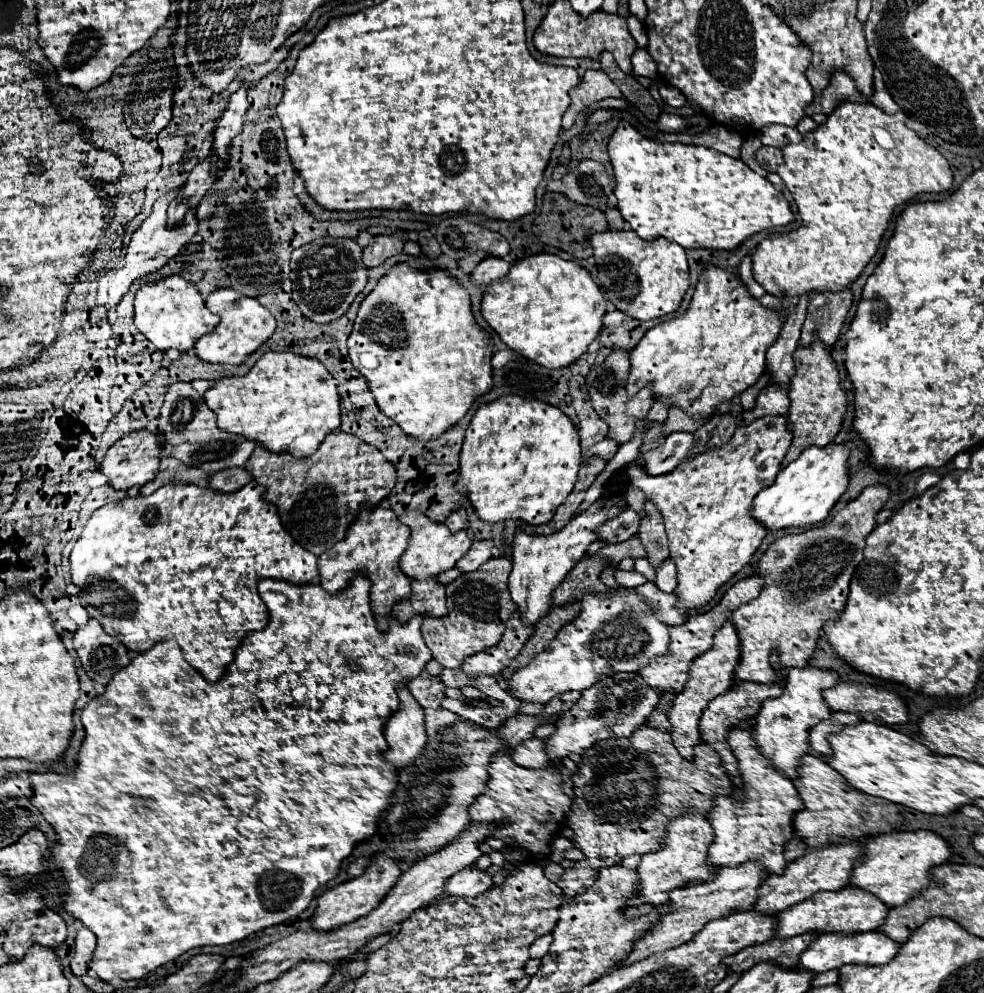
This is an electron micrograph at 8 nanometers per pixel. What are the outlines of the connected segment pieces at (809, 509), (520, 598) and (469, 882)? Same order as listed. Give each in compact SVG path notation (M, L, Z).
M830 443L826 447L806 447L800 457L786 467L780 469L776 481L762 489L754 503L752 503L752 515L764 523L770 531L784 529L784 527L802 527L820 523L828 517L834 503L846 493L850 483L850 471L848 471L848 457L850 451L844 443Z
M608 481L602 487L602 497L596 499L586 511L576 513L566 527L552 535L528 535L522 529L516 529L514 543L512 543L512 573L508 577L508 587L512 593L512 601L518 605L520 615L528 623L536 623L542 615L546 615L550 607L552 589L564 579L564 575L586 555L588 547L598 539L596 529L610 521L612 517L620 515L628 509L626 503L626 481Z
M466 867L444 883L444 893L450 897L474 897L492 887L492 877L480 869Z

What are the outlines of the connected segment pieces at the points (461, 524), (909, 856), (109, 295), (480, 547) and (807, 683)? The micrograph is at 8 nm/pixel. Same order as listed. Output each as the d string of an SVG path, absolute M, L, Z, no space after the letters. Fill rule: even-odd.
M460 507L458 511L452 511L446 519L446 525L450 531L460 531L460 529L466 529L468 527L468 521L466 521L466 511L464 507Z
M916 829L896 831L866 839L866 859L854 867L850 883L874 893L888 907L902 905L928 887L928 871L942 865L952 855L952 845L938 833Z
M182 187L172 189L172 191L164 193L164 195L160 195L160 199L152 205L152 213L148 215L148 219L142 221L142 225L134 231L134 235L132 235L132 239L128 243L128 251L126 251L126 257L124 257L124 263L116 265L112 271L108 271L108 273L104 273L104 277L100 277L100 283L98 283L98 305L102 305L108 311L114 309L116 303L124 297L124 293L130 289L130 285L136 279L146 277L146 275L158 271L160 267L164 267L194 237L194 233L198 229L196 209L188 209L184 221L178 227L168 227L166 209L176 197L180 197L180 193L182 193Z
M482 539L482 541L474 541L472 551L468 551L468 555L464 555L464 559L460 559L460 563L456 563L456 567L460 567L460 571L476 571L482 563L486 563L492 555L494 555L494 541L492 539Z
M792 667L788 671L788 683L780 697L768 699L762 703L756 719L754 719L754 737L758 743L758 749L764 751L764 755L770 759L770 763L784 771L786 777L796 777L798 759L806 753L812 753L808 745L808 731L822 719L828 719L832 715L832 709L824 705L824 689L840 683L842 677L834 669L820 669L820 667Z

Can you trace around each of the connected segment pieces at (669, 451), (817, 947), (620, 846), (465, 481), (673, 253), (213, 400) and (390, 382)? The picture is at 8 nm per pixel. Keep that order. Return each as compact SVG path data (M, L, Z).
M686 431L670 433L664 445L644 455L644 461L646 461L644 469L648 471L648 475L660 475L660 473L672 471L692 451L692 443L696 443L694 433L686 433Z
M864 931L856 935L840 935L840 933L822 933L812 943L812 947L806 949L806 953L800 955L798 967L810 969L814 973L822 973L828 969L840 969L848 963L862 963L862 965L884 965L900 951L900 945L892 941L890 937L884 937L880 931Z
M646 723L640 725L628 739L604 739L596 743L596 747L584 751L572 781L574 803L568 813L566 827L576 833L572 841L586 853L586 859L578 861L576 867L566 869L566 873L558 879L556 885L566 897L574 897L590 887L598 869L620 863L618 857L658 851L672 819L692 807L708 813L716 793L732 791L732 783L720 759L716 767L704 765L704 759L700 757L684 759L676 751L670 733Z
M502 395L492 403L484 403L476 409L460 451L460 475L458 489L468 493L476 513L484 521L520 519L530 525L548 523L558 505L574 489L580 469L580 437L576 425L558 407L538 399L522 399L520 395Z
M604 231L590 237L594 257L598 265L598 285L606 293L606 299L626 315L650 321L672 313L680 307L680 301L690 287L686 249L670 243L664 237L646 241L636 231Z
M268 351L242 377L224 377L204 393L206 405L216 411L218 427L244 435L268 451L310 457L324 437L340 427L340 397L336 379L312 357L292 351Z
M406 261L404 263L398 263L394 265L380 281L378 285L374 287L374 291L360 303L360 309L358 309L358 315L356 315L356 321L354 321L354 329L348 337L348 351L350 351L350 361L352 365L364 375L366 383L368 383L368 389L372 391L380 411L394 419L402 429L404 433L412 435L412 437L418 437L418 439L436 439L440 433L444 433L448 427L452 427L454 423L458 423L466 411L470 409L470 405L474 403L474 399L478 395L484 395L486 391L490 391L492 387L492 365L490 365L490 359L492 359L492 353L494 353L494 339L488 331L484 331L476 319L474 319L474 313L472 313L472 303L470 303L470 293L464 289L464 285L454 277L450 275L446 269L430 269L430 271L418 271L414 267L410 267Z

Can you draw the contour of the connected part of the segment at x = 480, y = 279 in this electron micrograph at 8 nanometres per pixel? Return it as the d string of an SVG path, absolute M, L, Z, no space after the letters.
M490 255L476 265L476 269L470 273L470 279L480 285L488 285L488 283L504 277L508 273L508 269L510 269L510 261Z

